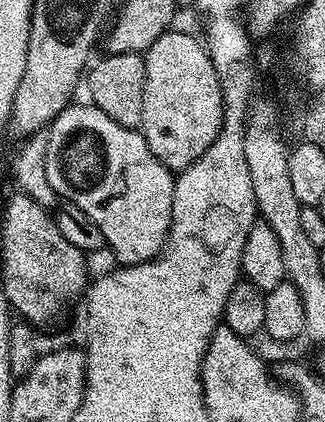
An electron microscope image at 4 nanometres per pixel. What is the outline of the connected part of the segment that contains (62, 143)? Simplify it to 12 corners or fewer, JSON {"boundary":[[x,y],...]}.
{"boundary":[[73,102],[42,169],[121,265],[159,256],[173,173]]}

